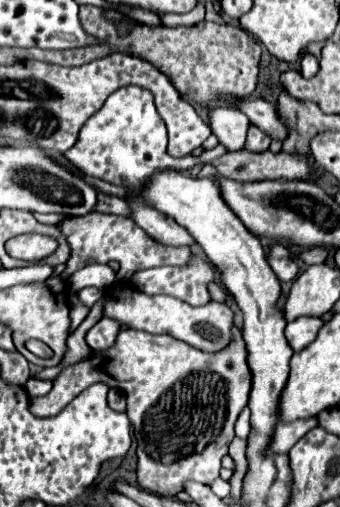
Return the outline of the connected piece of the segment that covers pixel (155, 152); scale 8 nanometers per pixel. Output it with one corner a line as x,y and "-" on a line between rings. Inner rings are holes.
128,86
116,90
106,104
88,118
84,128
80,130
80,140
64,154
72,164
76,164
84,174
104,178
114,184
136,184
144,182
144,176
156,172
156,168
178,168
188,170
194,168
198,162
212,162
216,156
226,152
224,146
216,146
214,150
206,150
200,158
186,156
186,158
172,158
166,154
168,134
164,120
156,112
154,98
148,90

